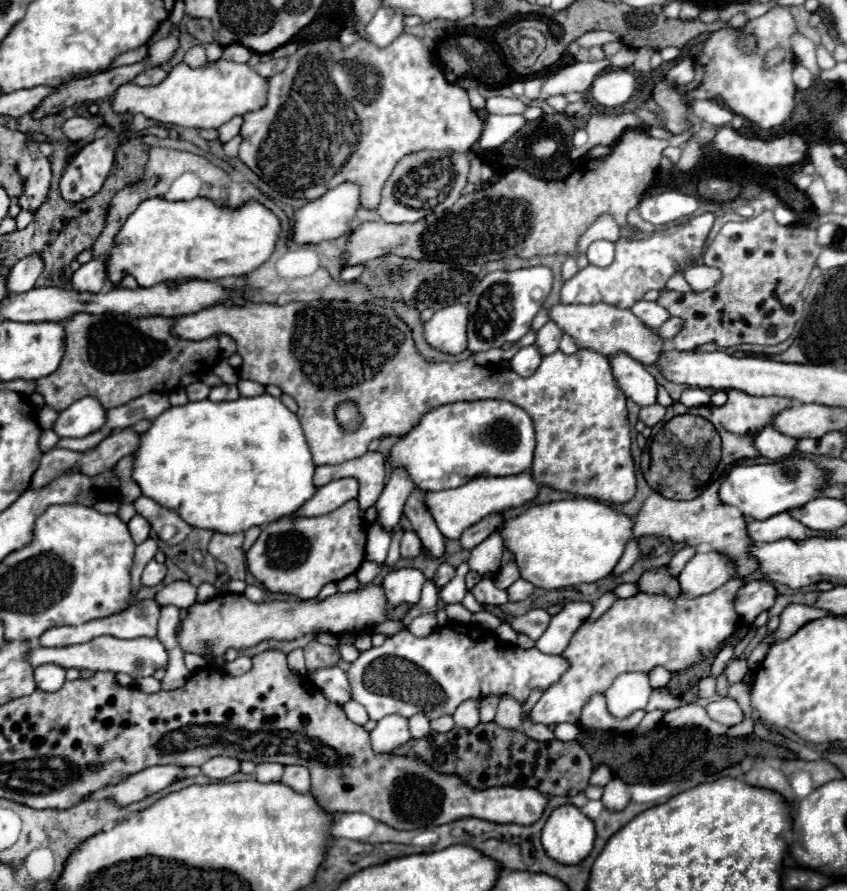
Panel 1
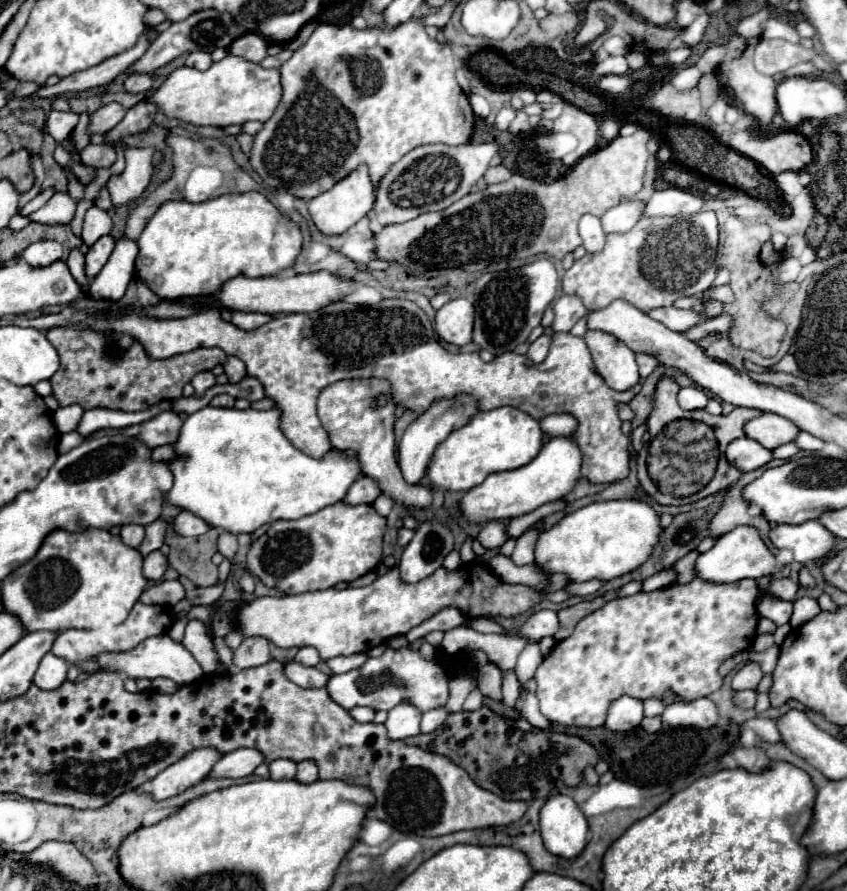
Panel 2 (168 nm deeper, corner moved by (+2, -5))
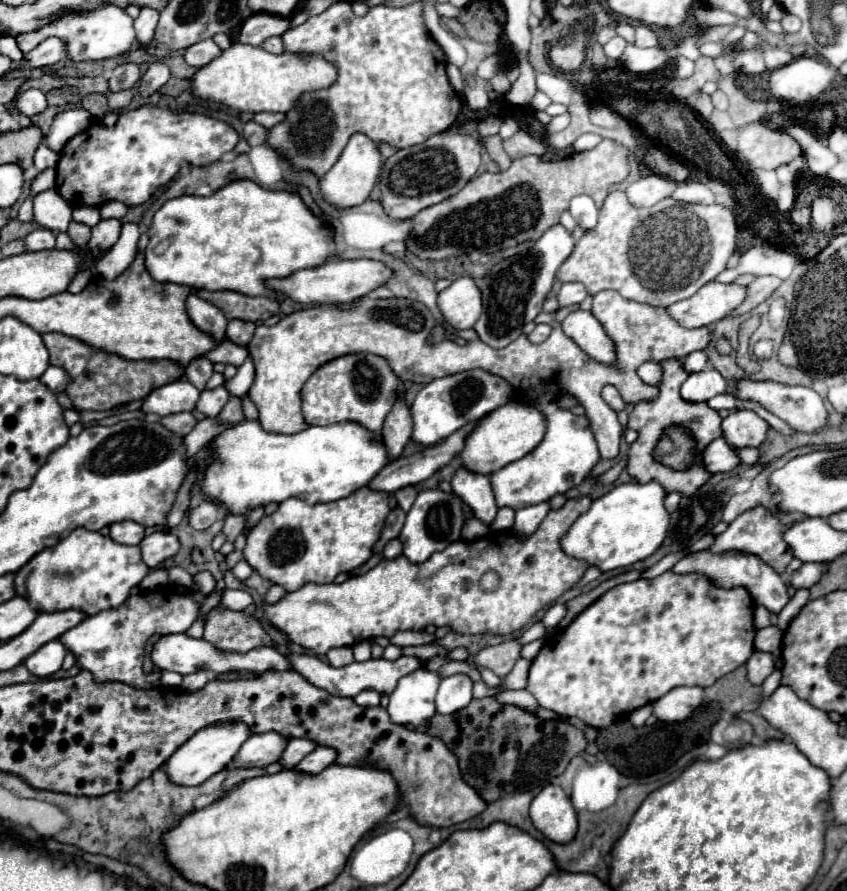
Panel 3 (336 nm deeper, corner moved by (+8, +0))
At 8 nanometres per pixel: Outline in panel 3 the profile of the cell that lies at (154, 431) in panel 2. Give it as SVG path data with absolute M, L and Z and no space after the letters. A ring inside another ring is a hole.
M178 412L160 418L160 424L178 436L186 436L196 426L196 418L190 412Z

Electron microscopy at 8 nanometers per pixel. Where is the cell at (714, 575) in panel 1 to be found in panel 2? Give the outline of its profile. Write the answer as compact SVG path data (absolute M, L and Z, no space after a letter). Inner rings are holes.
M742 525L742 527L736 527L734 531L726 533L724 537L720 537L718 543L710 551L706 551L698 557L696 575L710 583L732 583L732 581L740 581L746 577L758 579L762 575L774 575L774 573L780 573L782 567L784 565L772 555L768 545L762 541L758 529Z

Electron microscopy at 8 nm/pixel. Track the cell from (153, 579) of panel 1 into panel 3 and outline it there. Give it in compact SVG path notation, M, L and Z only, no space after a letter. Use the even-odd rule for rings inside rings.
M154 532L140 542L142 560L148 568L158 568L166 558L178 552L178 538L170 532Z

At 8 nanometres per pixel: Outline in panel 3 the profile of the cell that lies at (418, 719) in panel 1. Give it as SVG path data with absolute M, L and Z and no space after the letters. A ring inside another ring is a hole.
M464 674L448 676L440 682L438 694L436 694L436 712L438 714L450 714L458 712L458 708L464 708L472 700L472 680Z

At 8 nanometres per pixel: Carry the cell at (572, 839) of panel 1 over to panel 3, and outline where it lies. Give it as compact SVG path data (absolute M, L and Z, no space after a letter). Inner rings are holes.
M548 784L530 804L530 818L536 830L556 844L568 844L578 830L576 810L560 786Z

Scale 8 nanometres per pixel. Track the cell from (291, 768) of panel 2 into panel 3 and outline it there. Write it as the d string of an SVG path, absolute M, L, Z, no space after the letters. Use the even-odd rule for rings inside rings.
M290 740L288 746L284 748L282 756L280 756L280 764L284 770L294 768L304 756L308 756L312 750L316 748L316 744L310 744L310 740Z

